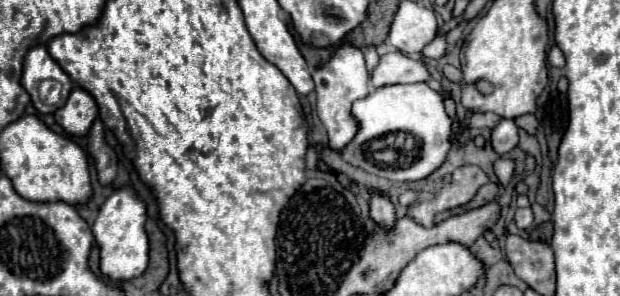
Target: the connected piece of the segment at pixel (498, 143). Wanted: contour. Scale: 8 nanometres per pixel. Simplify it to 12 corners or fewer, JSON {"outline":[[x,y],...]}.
{"outline":[[503,119],[491,135],[493,149],[503,155],[517,147],[519,129]]}

